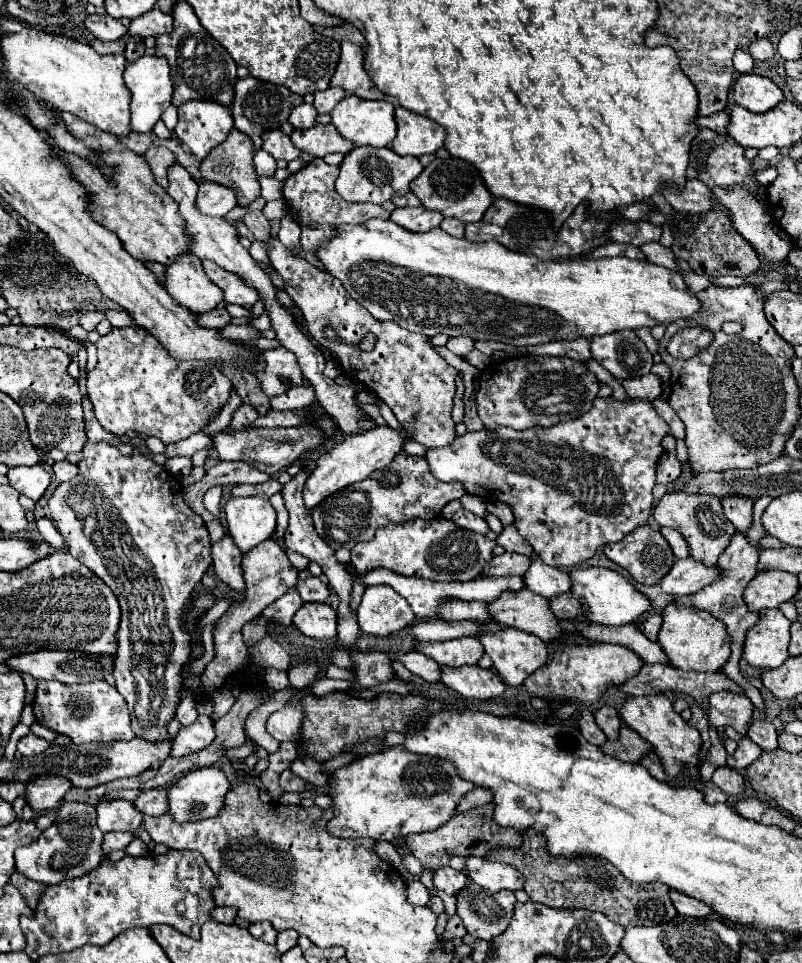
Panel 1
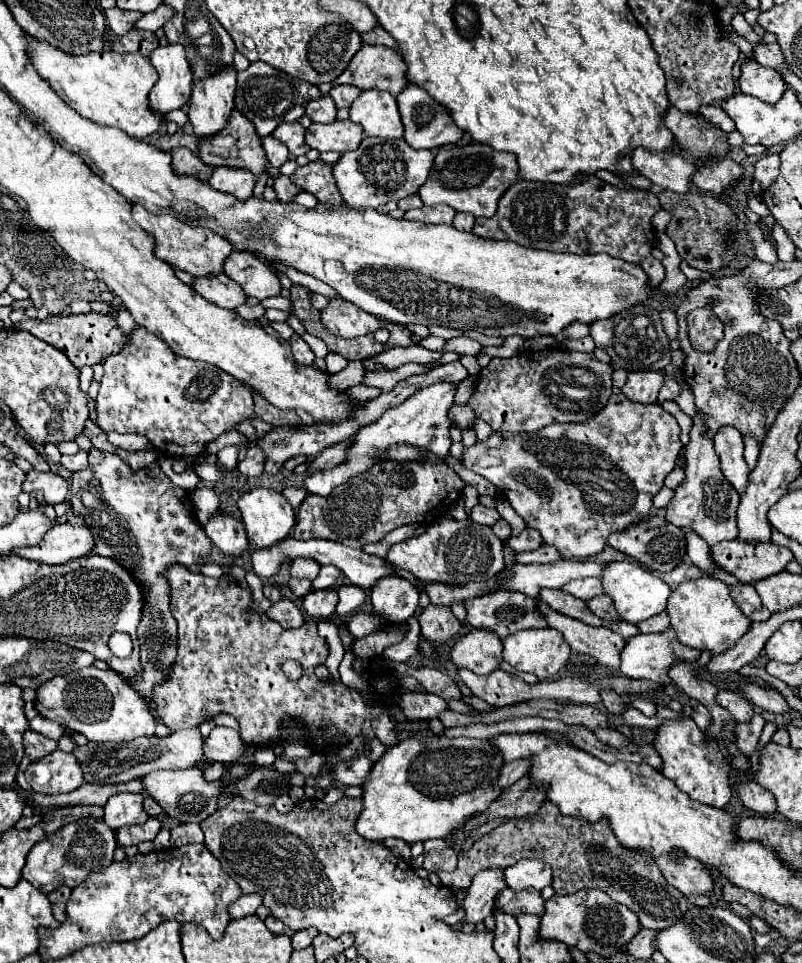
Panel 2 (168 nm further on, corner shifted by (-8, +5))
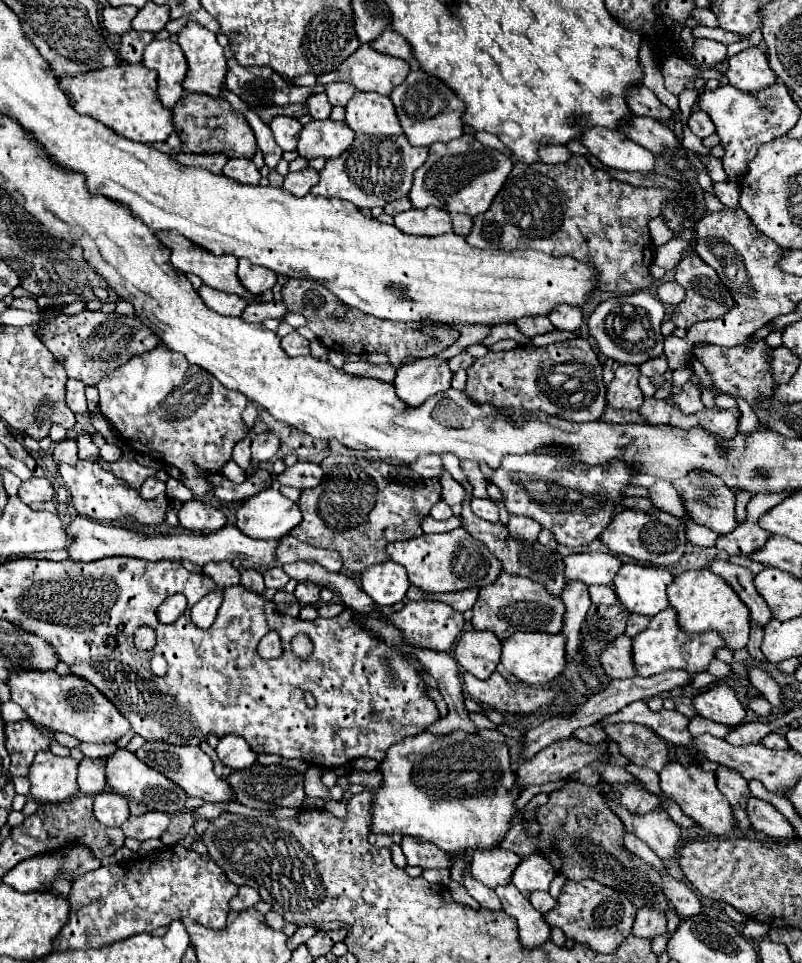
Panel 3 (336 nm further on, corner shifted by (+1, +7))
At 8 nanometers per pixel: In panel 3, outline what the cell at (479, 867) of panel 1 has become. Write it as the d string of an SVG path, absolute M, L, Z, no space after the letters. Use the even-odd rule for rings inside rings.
M536 853L528 859L524 859L512 877L512 883L524 893L532 893L532 891L548 891L552 879L556 877L556 871L552 869L552 865L548 865L548 861L544 861L544 857L536 857Z

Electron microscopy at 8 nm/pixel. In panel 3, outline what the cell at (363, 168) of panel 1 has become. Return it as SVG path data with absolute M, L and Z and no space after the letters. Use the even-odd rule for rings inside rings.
M356 135L354 143L338 159L326 161L326 167L320 171L320 181L312 187L310 193L344 199L354 203L358 209L384 207L386 203L406 197L410 193L412 175L426 161L426 157L428 147L414 147L404 135L384 139Z

